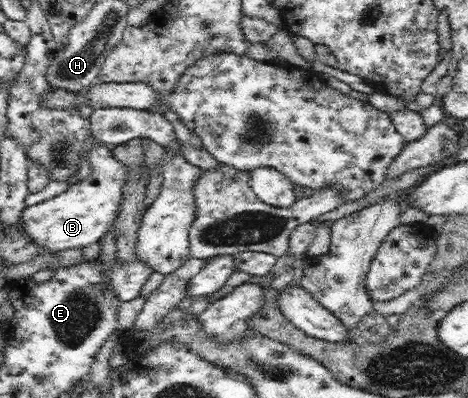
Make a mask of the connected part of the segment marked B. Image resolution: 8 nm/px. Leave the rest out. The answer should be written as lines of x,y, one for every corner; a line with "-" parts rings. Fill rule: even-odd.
99,141
94,144
90,164
92,175
86,181
71,185
65,193
26,206
21,211
20,230
33,244
50,253
80,250
86,245
97,243
115,221
114,209
119,207
125,171
114,160
111,151

